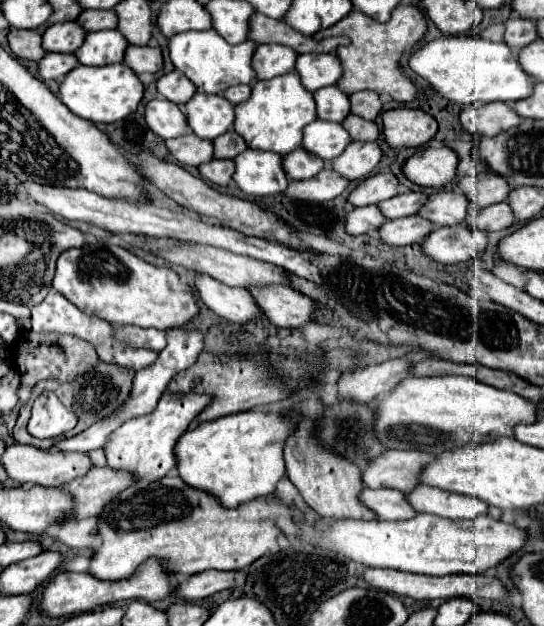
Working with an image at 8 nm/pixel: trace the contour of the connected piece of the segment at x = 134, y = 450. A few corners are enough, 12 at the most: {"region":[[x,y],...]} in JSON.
{"region":[[166,393],[114,431],[108,467],[152,483],[176,467],[180,435],[210,395]]}

